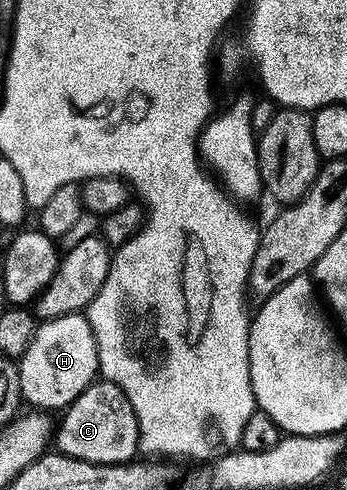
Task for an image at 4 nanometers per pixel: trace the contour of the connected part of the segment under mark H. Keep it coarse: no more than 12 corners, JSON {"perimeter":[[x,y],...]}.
{"perimeter":[[83,312],[44,320],[18,357],[35,410],[66,409],[100,375]]}

